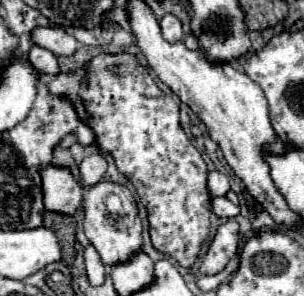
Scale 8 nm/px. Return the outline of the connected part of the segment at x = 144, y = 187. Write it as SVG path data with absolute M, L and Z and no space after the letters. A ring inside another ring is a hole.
M101 53L89 63L75 67L57 77L45 77L53 95L67 97L79 119L87 123L95 133L95 143L117 163L117 169L133 183L141 203L149 213L149 233L151 243L157 251L173 257L181 267L191 267L201 251L201 243L209 235L209 215L211 215L211 195L207 189L207 165L201 153L191 145L185 131L179 125L179 105L171 95L165 95L149 71L139 63L133 53Z

